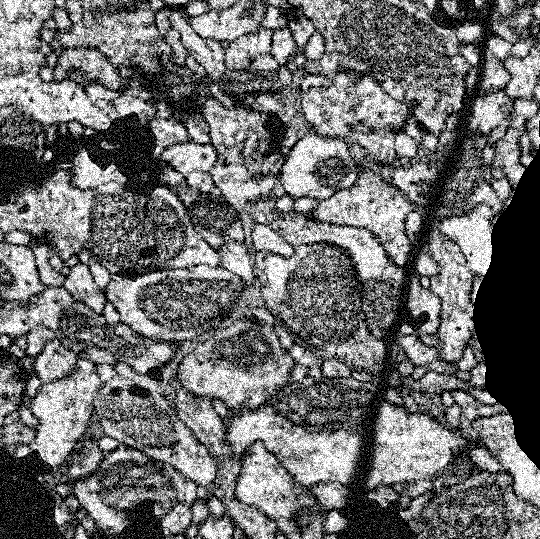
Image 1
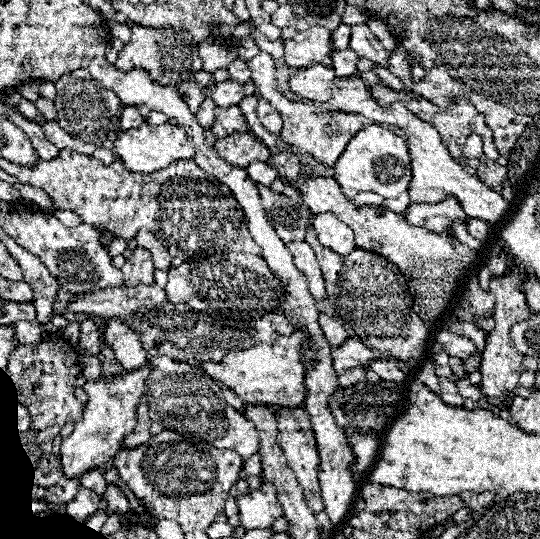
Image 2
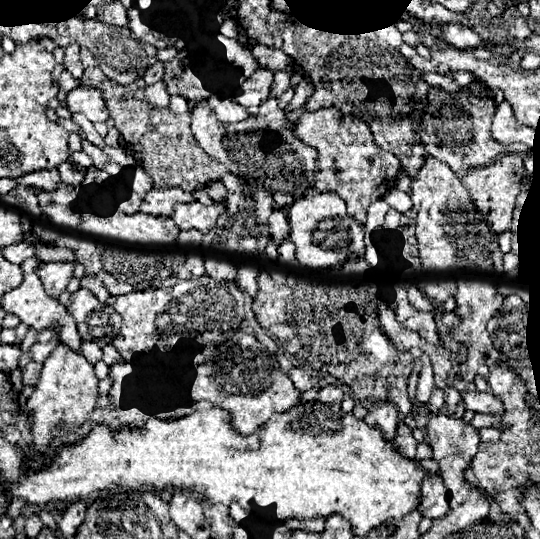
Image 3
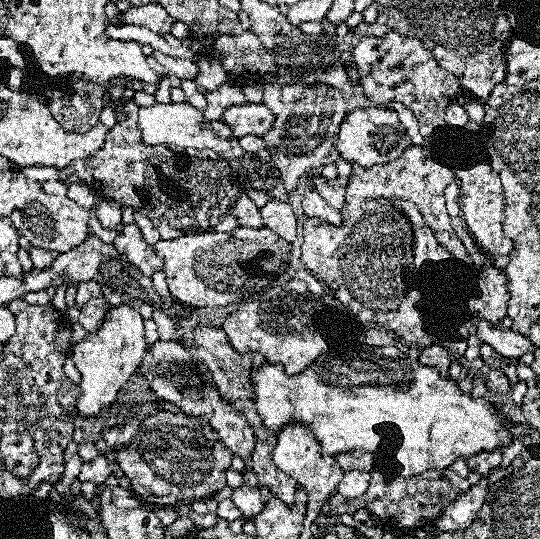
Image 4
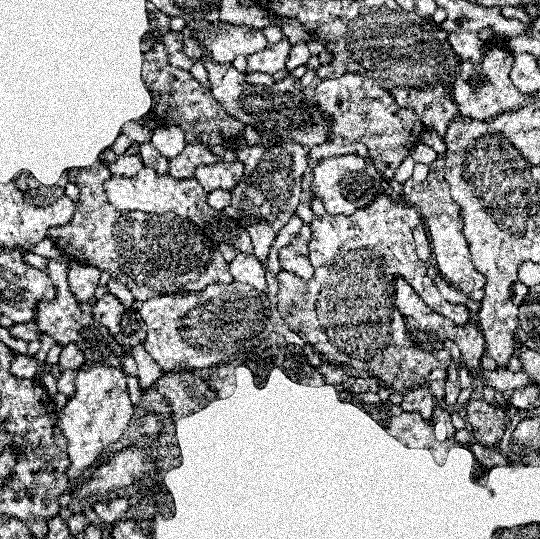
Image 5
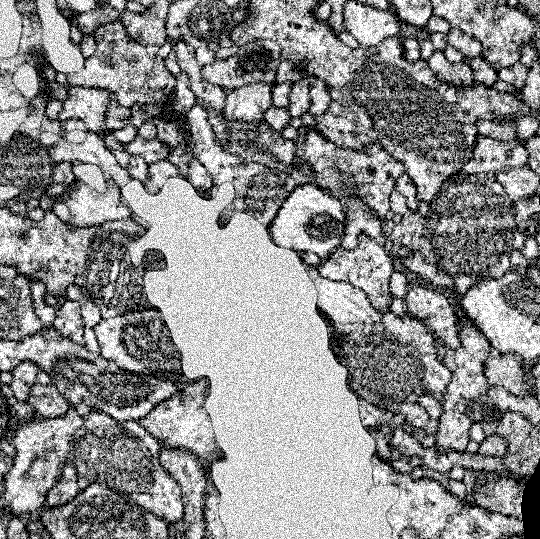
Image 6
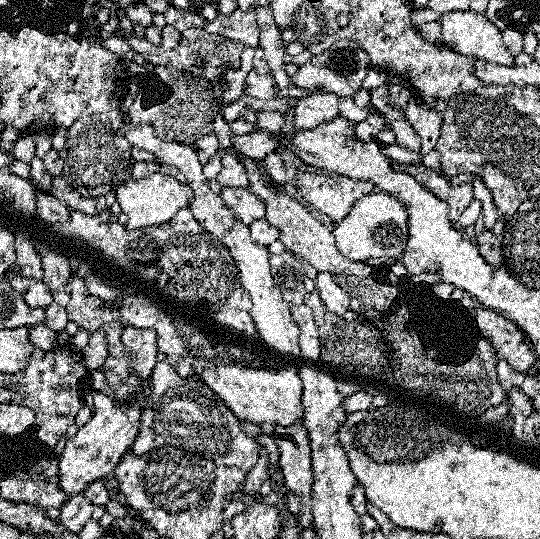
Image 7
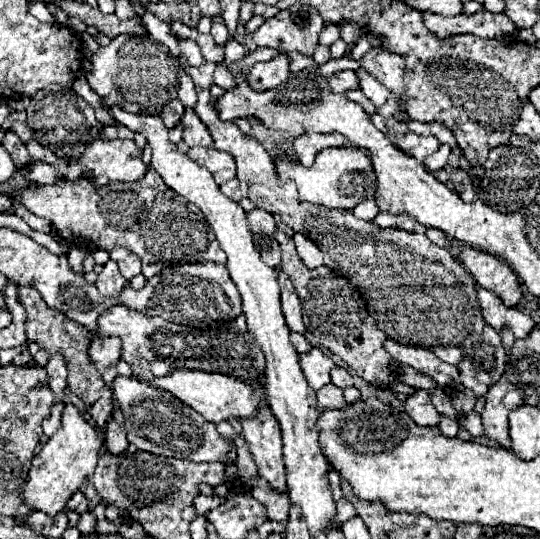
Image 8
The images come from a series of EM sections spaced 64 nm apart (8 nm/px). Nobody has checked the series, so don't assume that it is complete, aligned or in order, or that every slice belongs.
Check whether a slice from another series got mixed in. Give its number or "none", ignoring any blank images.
none

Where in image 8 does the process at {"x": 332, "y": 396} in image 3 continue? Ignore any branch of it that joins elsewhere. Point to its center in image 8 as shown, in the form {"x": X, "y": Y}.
{"x": 340, "y": 377}

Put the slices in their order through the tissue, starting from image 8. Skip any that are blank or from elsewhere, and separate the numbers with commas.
8, 7, 2, 6, 1, 4, 5, 3

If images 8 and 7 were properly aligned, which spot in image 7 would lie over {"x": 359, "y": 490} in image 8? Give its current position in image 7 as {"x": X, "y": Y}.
{"x": 384, "y": 503}

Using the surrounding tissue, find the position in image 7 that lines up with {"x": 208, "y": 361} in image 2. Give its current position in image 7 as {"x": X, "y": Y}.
{"x": 216, "y": 371}

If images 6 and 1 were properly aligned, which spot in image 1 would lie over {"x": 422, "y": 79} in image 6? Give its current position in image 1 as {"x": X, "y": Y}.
{"x": 416, "y": 18}

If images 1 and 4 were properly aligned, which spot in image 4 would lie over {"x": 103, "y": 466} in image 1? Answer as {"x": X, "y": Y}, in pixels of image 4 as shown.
{"x": 142, "y": 425}

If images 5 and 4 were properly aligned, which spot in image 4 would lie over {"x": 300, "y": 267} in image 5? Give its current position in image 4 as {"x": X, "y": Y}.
{"x": 328, "y": 216}

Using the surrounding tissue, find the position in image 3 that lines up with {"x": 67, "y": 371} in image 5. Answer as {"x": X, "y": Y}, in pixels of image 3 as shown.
{"x": 34, "y": 365}

